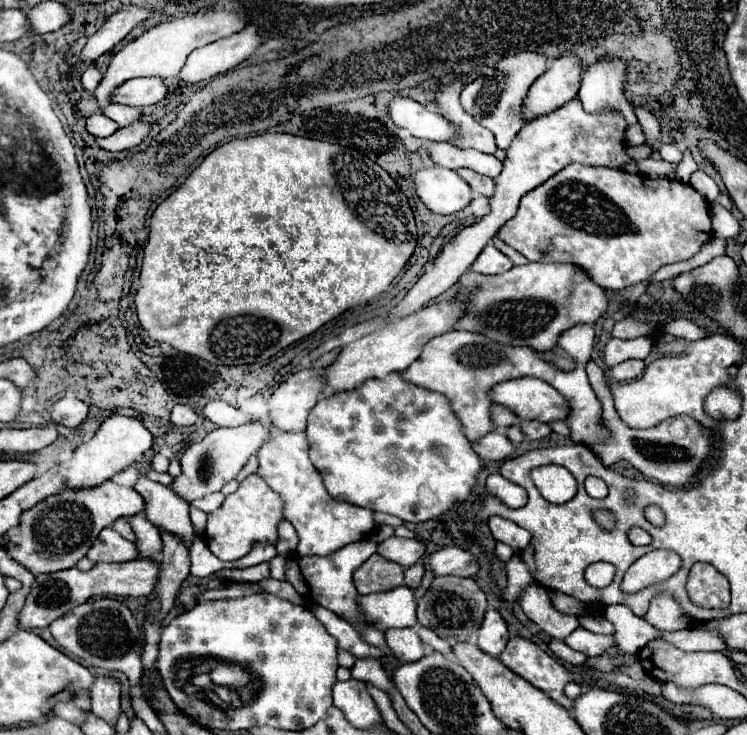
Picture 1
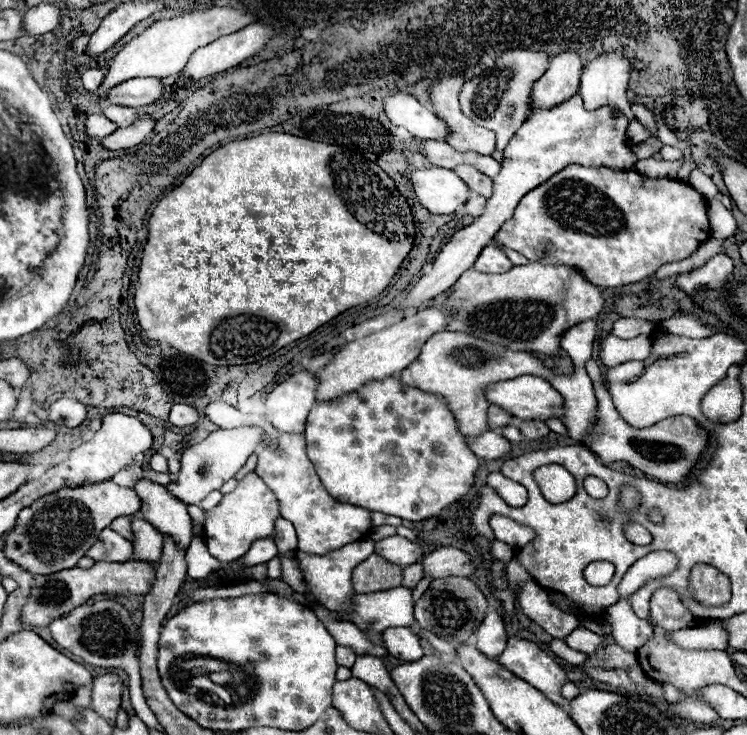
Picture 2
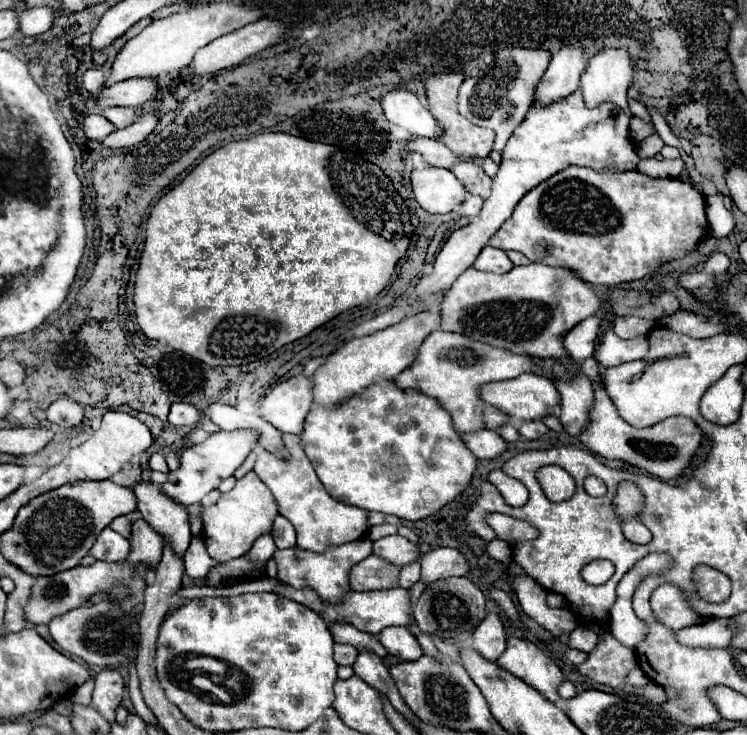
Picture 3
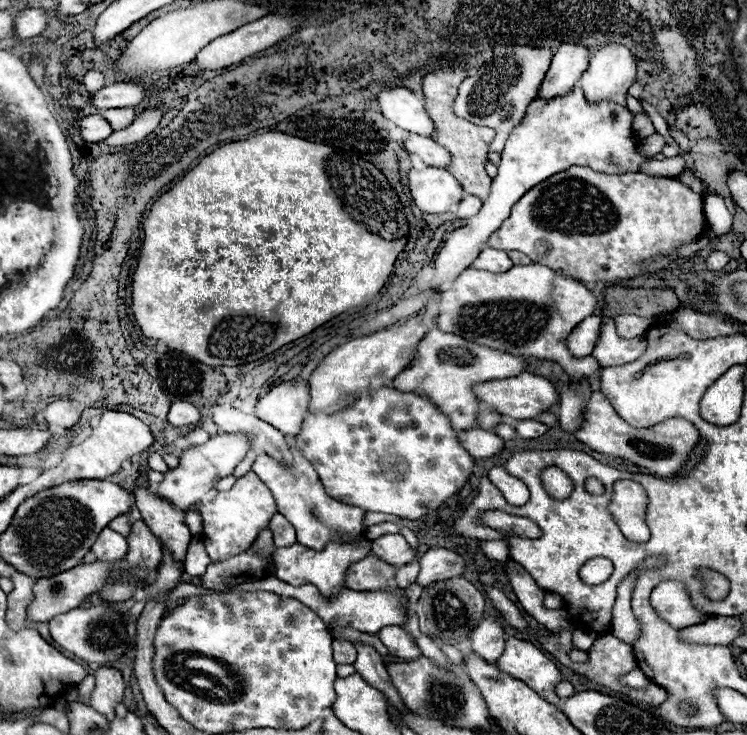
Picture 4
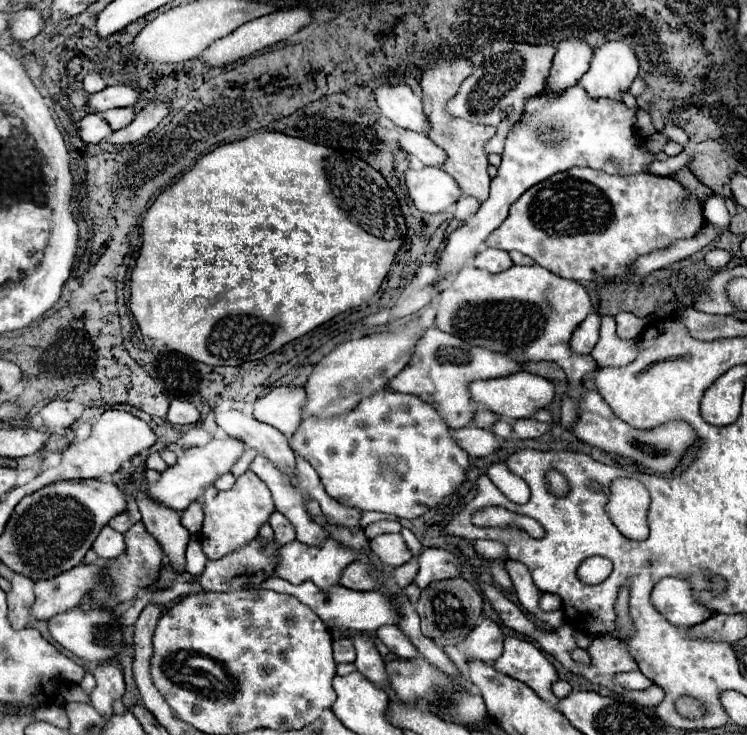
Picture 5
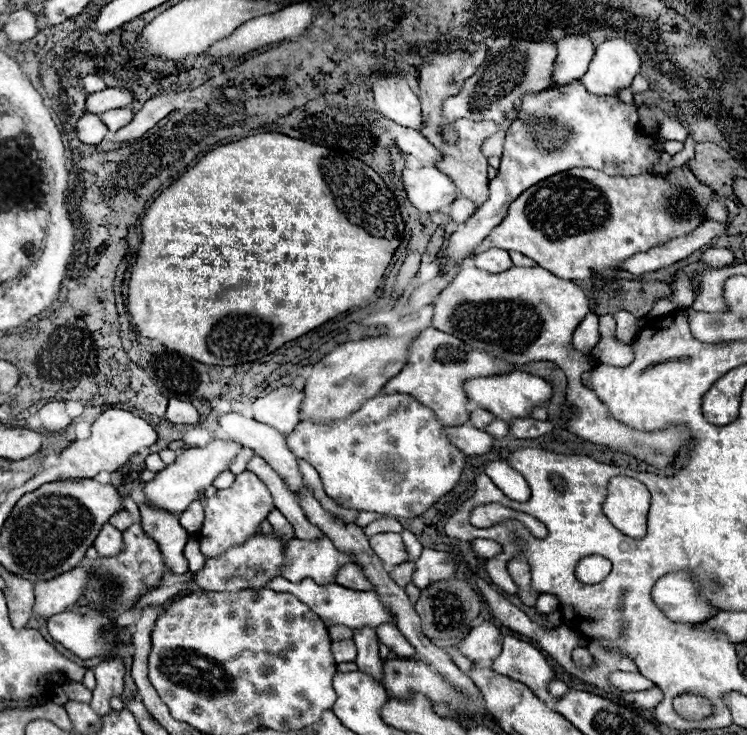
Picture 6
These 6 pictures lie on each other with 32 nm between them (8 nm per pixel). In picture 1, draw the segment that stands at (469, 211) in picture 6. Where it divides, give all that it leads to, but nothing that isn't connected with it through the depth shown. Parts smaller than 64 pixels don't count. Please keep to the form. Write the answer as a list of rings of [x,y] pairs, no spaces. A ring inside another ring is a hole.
[[[474,196],[474,200],[470,202],[470,206],[468,206],[470,210],[472,210],[472,214],[474,216],[486,216],[488,214],[488,198],[480,198],[480,196]]]

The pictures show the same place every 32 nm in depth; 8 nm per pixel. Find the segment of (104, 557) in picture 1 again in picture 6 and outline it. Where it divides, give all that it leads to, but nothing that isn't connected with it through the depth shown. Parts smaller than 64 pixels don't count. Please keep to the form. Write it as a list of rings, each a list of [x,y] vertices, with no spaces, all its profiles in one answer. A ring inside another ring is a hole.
[[[104,524],[96,542],[94,542],[94,548],[98,550],[100,556],[116,556],[122,552],[122,532],[116,530],[114,526],[110,524]]]

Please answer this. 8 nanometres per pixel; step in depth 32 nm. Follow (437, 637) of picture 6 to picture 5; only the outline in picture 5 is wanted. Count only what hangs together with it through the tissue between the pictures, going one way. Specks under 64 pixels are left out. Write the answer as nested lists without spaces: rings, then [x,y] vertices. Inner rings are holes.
[[[464,578],[432,582],[422,590],[420,600],[416,602],[416,612],[420,616],[422,632],[440,646],[462,642],[468,636],[468,632],[472,632],[472,628],[476,626],[476,620],[480,618],[482,610],[484,610],[484,600],[480,592]]]

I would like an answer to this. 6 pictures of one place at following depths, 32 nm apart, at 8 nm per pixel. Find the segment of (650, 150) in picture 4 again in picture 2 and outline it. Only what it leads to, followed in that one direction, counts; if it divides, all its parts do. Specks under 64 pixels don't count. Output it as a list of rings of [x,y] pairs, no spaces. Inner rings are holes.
[[[652,137],[638,145],[632,146],[631,151],[637,158],[647,159],[652,157],[654,153],[659,152],[662,146],[663,144],[658,137]]]

